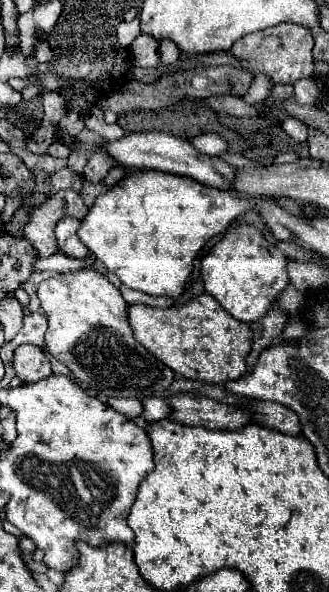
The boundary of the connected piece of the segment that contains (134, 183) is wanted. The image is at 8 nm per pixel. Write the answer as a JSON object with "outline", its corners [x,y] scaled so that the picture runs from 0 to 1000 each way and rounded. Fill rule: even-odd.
{"outline":[[[447,285],[386,296],[343,319],[301,329],[264,367],[246,373],[234,397],[271,417],[271,424],[368,471],[374,481],[447,498],[538,505],[562,495],[568,478],[581,475],[587,441],[605,424],[635,410],[641,400],[690,390],[702,373],[751,356],[763,356],[757,343],[745,343],[739,336],[708,336],[678,319],[629,316],[581,299]]]}

